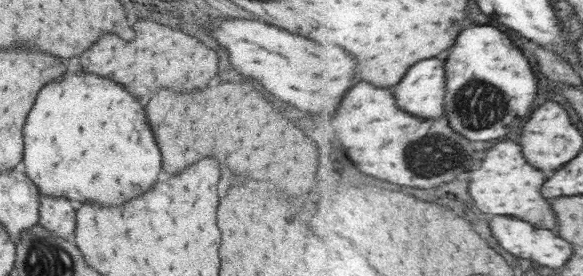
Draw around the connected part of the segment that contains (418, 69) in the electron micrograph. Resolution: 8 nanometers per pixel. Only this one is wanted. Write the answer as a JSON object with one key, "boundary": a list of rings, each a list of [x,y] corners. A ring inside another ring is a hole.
{"boundary":[[[429,58],[411,68],[411,74],[393,88],[401,107],[431,120],[446,116],[449,70],[443,58]]]}

